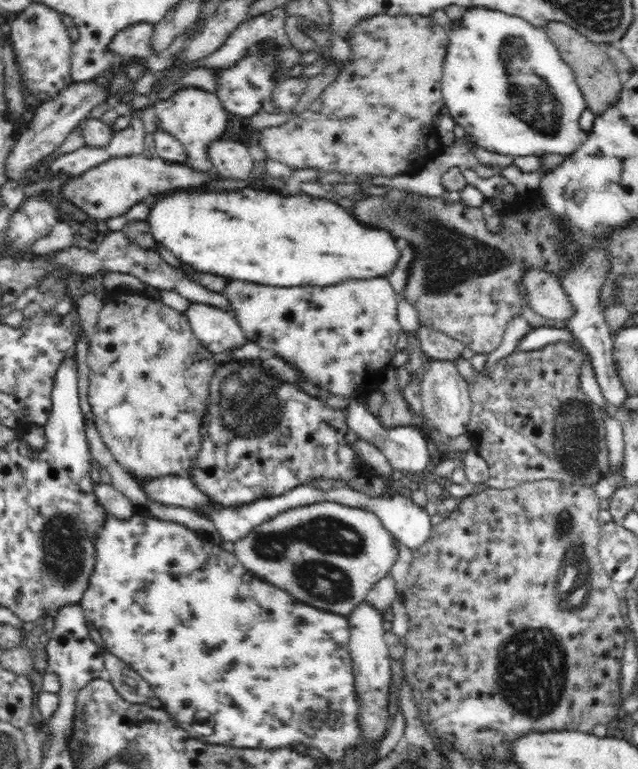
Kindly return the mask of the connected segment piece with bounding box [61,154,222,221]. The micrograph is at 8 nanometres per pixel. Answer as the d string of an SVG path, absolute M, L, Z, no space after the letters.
M142 154L116 157L100 163L81 175L69 178L67 183L61 186L61 193L68 202L78 206L93 220L107 221L109 218L126 214L132 206L136 206L139 202L149 201L156 194L160 195L162 192L180 190L180 188L188 190L186 186L196 188L215 179L222 179L215 171L199 172L199 170L192 170L185 163L174 164L156 156L146 158Z

